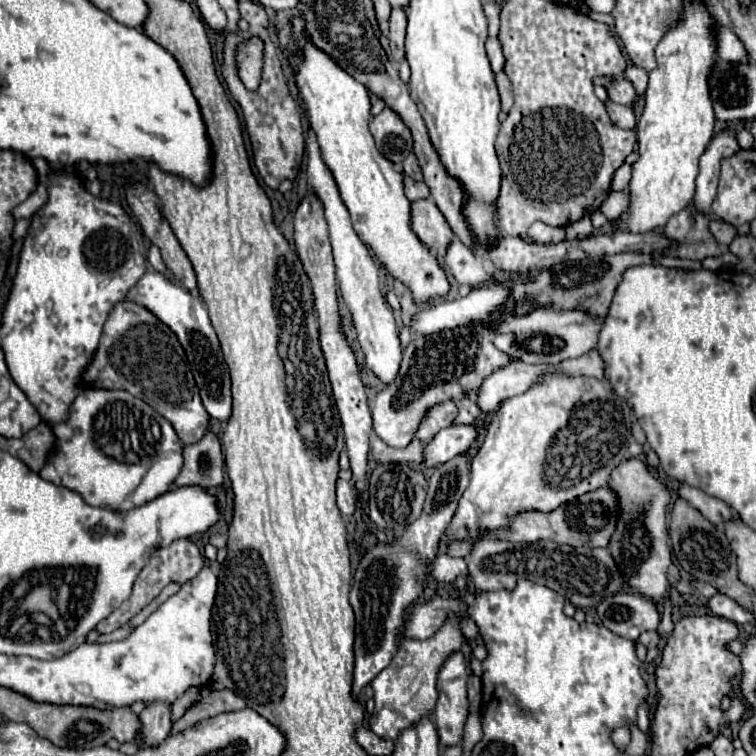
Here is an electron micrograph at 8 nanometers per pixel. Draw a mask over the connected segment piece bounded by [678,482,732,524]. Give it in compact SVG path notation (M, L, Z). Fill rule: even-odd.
M680 482L678 486L678 496L684 498L686 502L690 502L690 506L694 506L696 510L700 510L710 522L714 524L722 524L726 520L732 518L730 506L726 506L722 500L694 488L694 486L686 486L684 482Z

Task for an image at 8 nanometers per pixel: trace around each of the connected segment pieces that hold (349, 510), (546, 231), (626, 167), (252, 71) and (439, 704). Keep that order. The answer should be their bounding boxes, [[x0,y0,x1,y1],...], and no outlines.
[[336,478,356,516],[530,222,564,244],[610,164,632,192],[238,36,262,90],[434,652,468,746]]

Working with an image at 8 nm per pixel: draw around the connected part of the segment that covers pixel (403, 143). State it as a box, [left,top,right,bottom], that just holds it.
[370,108,412,166]

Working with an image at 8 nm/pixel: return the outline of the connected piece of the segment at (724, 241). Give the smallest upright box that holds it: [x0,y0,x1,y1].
[710,220,736,246]

